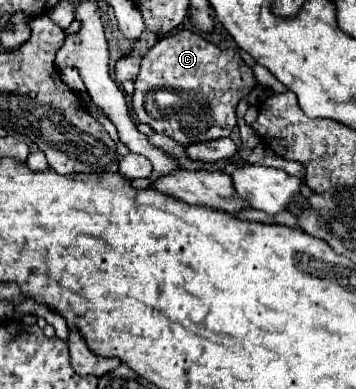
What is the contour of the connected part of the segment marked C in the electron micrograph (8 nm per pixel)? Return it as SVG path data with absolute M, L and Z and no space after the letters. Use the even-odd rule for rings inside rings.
M176 30L146 52L134 86L132 110L138 122L148 124L154 132L166 134L182 146L190 146L230 136L236 126L236 106L256 86L256 80L252 68L246 66L236 50L220 50L194 30ZM158 90L178 92L178 108L160 108L156 104Z

